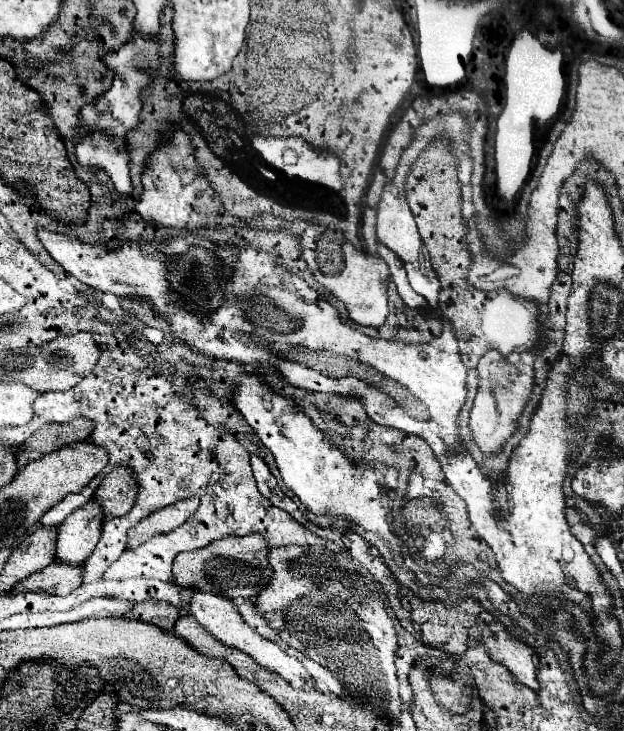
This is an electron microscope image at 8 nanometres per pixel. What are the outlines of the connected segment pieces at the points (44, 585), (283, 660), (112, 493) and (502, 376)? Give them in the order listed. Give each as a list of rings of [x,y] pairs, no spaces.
[[[55,559],[41,571],[31,573],[27,579],[13,587],[15,593],[21,591],[47,591],[53,595],[69,595],[83,583],[83,565],[69,565]]]
[[[193,589],[191,593],[191,613],[195,615],[195,619],[223,645],[229,647],[237,647],[239,651],[245,651],[247,655],[255,657],[257,663],[261,663],[263,667],[275,671],[277,675],[281,675],[283,679],[289,679],[289,683],[295,689],[315,689],[311,675],[307,673],[307,669],[291,655],[287,655],[275,641],[269,641],[265,637],[261,637],[259,633],[255,633],[241,617],[241,613],[235,609],[235,605],[231,603],[231,599],[223,597],[223,595],[213,595],[213,593],[203,593],[199,589]]]
[[[115,465],[103,483],[95,491],[95,501],[99,501],[105,517],[121,517],[131,511],[137,499],[137,477],[125,465]]]
[[[487,351],[477,365],[479,371],[479,389],[475,395],[475,403],[471,409],[471,431],[485,455],[499,451],[507,437],[511,437],[517,429],[517,419],[531,395],[533,389],[533,363],[535,353],[511,353],[509,357],[499,355],[499,351]]]

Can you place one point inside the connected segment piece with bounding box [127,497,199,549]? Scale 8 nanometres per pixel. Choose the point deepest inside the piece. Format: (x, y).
(170, 517)

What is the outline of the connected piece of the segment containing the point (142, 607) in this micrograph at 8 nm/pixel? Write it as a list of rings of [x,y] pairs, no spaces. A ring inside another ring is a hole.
[[[157,599],[137,603],[133,611],[135,611],[135,619],[155,623],[157,627],[163,627],[167,631],[171,631],[175,627],[175,621],[179,619],[179,609],[175,605]]]

